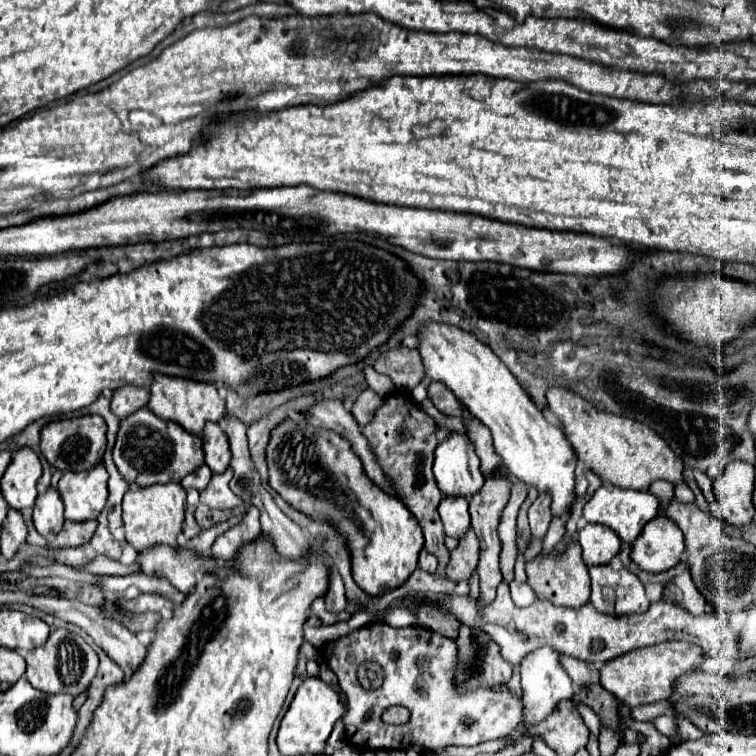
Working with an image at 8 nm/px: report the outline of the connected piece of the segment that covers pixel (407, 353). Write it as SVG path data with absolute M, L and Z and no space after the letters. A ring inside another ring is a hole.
M396 347L392 351L382 353L374 369L382 375L388 375L394 381L396 389L406 391L412 391L426 377L420 353L408 347Z

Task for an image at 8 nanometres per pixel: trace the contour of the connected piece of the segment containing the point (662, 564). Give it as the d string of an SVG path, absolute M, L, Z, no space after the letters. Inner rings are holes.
M654 517L634 541L630 559L646 573L662 573L678 565L684 551L684 537L668 517Z

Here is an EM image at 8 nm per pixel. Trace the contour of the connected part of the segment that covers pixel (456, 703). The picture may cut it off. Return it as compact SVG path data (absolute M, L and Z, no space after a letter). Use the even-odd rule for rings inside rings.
M374 623L340 639L328 641L322 647L322 657L336 673L342 691L350 689L350 693L354 693L348 697L348 713L344 717L346 741L356 749L368 751L414 749L418 753L426 753L446 745L478 745L506 737L512 729L516 729L516 725L522 721L522 703L508 693L506 685L476 689L466 695L454 693L454 653L456 645L452 639L416 625L394 629L386 623ZM364 661L376 661L384 669L384 683L374 691L362 689L356 679L356 669ZM372 701L376 701L376 723L370 727L366 711ZM390 705L404 705L410 711L410 721L406 725L382 723L380 715Z

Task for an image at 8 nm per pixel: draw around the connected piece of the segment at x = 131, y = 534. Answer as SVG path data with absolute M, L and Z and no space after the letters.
M180 483L152 485L150 489L134 489L134 485L130 485L130 489L124 495L122 509L124 509L122 521L124 521L126 541L138 553L154 545L168 545L172 549L178 547L176 537L182 533L184 509L186 509L186 491L182 489Z

